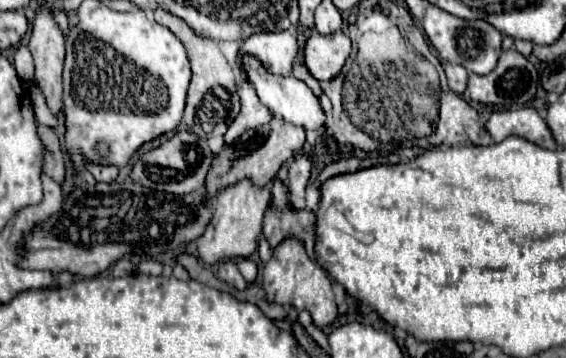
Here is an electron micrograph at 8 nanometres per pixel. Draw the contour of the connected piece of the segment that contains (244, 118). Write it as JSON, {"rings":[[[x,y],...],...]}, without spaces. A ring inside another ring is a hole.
{"rings":[[[243,72],[239,76],[239,82],[237,84],[239,84],[241,112],[235,118],[235,122],[229,126],[229,130],[225,134],[225,144],[235,144],[235,140],[243,132],[247,132],[247,130],[251,130],[251,128],[255,128],[255,126],[265,124],[265,122],[271,120],[271,112],[265,106],[261,106],[261,102],[257,100],[255,90],[251,88],[251,84],[247,82],[247,76]]]}

